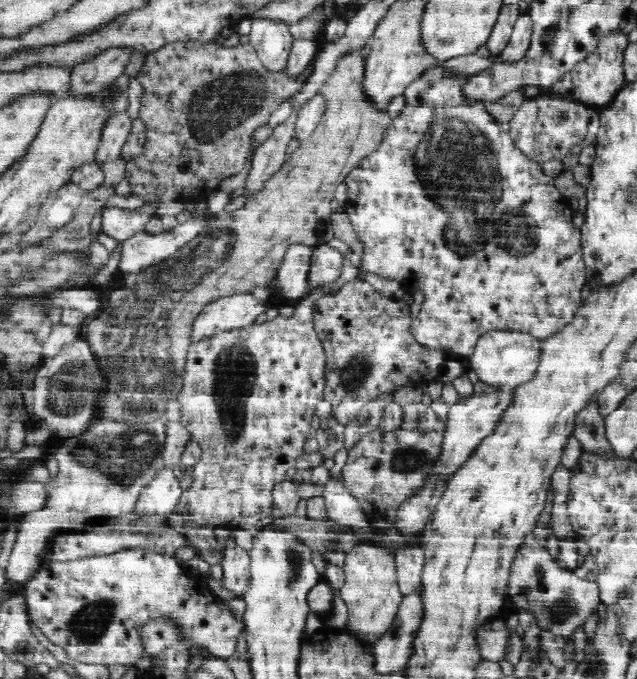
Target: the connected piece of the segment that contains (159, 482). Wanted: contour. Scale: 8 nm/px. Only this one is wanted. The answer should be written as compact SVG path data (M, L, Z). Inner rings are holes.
M164 468L143 488L135 512L141 515L172 514L184 493L173 470Z

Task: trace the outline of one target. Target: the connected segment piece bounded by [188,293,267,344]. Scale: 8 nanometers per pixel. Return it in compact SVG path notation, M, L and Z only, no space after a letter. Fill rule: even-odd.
M250 293L214 298L208 304L204 304L200 312L196 314L196 318L192 319L192 324L188 326L188 344L196 344L216 336L218 333L248 326L263 318L266 310L264 301L252 297Z

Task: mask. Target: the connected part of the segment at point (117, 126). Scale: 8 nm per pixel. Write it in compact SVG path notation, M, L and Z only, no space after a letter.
M126 113L116 115L112 122L104 128L102 144L98 148L97 163L116 161L121 159L124 146L132 136L134 130L134 120Z

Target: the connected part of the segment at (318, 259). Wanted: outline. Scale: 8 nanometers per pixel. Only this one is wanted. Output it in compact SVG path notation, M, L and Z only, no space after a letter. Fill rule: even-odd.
M317 245L306 274L306 294L334 282L341 273L343 255L329 245Z

